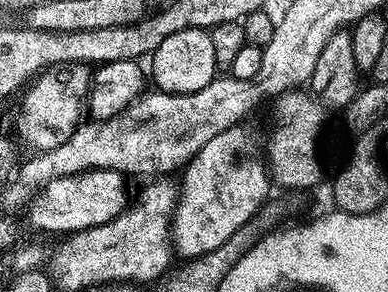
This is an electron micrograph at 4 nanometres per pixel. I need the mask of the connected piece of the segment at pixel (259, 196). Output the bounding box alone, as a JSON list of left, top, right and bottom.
[171,125,270,256]

